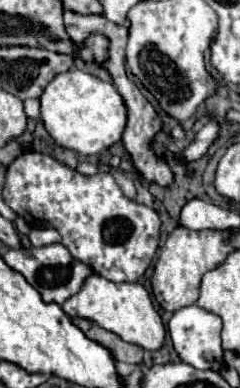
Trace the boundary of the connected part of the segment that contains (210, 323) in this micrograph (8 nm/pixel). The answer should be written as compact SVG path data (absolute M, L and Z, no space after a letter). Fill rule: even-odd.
M196 304L174 312L168 322L168 332L170 332L176 354L180 356L182 362L186 362L198 370L224 368L224 350L220 346L220 330L222 330L222 320L216 314L210 314Z

